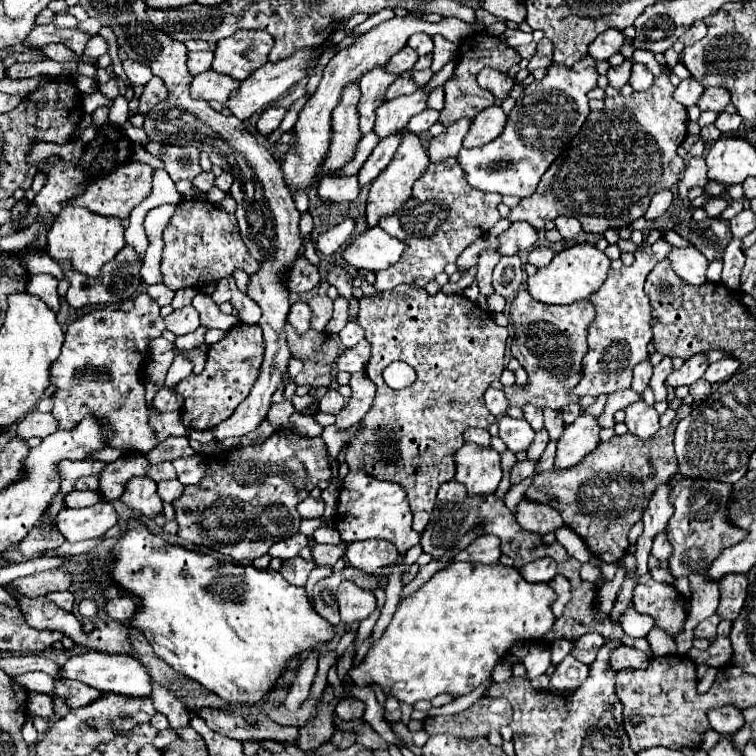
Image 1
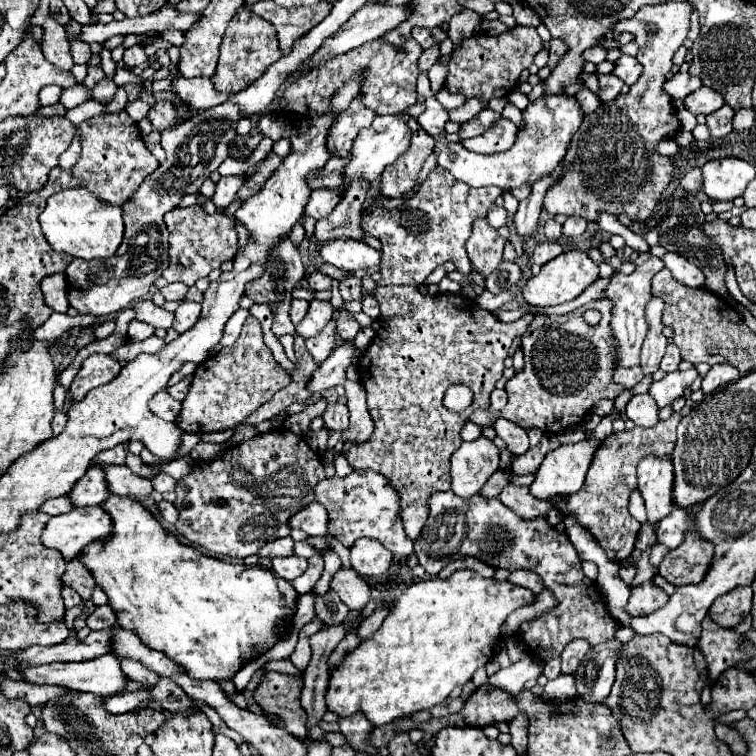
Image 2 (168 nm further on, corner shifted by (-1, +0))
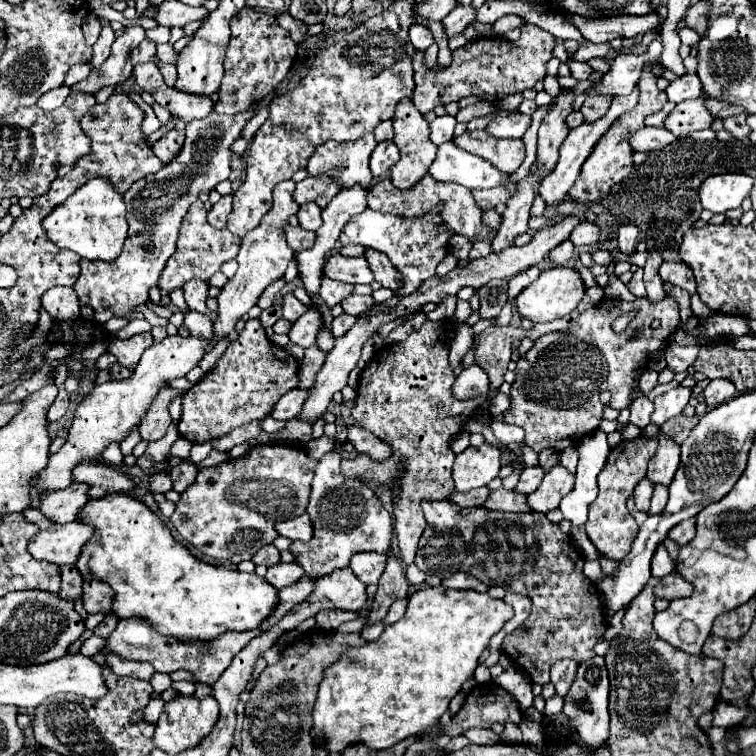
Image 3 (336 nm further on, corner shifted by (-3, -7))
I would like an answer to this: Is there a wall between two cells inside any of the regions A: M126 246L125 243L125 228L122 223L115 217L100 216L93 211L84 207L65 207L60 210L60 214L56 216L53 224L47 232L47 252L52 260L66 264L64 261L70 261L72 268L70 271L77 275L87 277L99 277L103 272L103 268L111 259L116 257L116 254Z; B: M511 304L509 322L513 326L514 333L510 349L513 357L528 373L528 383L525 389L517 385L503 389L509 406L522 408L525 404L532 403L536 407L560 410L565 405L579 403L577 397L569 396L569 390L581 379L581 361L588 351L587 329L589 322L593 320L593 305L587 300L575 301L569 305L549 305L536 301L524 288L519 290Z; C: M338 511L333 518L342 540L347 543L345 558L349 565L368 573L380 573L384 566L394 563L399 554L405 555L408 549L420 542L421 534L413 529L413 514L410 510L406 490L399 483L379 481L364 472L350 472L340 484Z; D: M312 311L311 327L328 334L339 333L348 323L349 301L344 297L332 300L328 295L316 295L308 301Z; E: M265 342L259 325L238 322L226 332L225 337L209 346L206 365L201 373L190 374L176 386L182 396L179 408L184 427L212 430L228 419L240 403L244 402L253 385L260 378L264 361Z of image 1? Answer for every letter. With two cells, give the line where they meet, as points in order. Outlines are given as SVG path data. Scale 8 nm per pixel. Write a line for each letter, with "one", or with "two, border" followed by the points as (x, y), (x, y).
A: one
B: one
C: two, border (347, 544), (359, 539), (383, 538), (390, 540), (395, 545), (398, 554)
D: two, border (334, 300), (332, 316), (327, 321), (324, 327), (325, 330)
E: one

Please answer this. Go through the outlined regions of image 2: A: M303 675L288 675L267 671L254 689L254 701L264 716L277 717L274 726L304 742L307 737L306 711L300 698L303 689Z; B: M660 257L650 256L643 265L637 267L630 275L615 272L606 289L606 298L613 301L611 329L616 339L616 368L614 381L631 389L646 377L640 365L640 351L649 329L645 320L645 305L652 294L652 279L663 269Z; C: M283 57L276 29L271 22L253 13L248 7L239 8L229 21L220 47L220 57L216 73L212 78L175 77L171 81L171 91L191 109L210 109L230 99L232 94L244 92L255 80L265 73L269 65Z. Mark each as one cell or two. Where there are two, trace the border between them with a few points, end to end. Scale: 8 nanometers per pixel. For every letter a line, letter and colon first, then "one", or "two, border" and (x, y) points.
A: one
B: one
C: two, border (211, 78), (212, 85), (219, 92), (231, 94)

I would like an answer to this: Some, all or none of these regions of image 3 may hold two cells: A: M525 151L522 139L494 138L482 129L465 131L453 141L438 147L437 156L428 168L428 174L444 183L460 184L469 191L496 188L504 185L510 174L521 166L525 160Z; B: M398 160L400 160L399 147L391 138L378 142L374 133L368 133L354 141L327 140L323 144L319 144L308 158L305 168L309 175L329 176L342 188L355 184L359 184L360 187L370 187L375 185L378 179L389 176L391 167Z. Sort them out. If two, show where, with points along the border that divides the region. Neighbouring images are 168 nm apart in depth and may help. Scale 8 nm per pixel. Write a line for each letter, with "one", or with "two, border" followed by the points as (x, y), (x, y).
A: two, border (452, 141), (463, 150), (486, 159), (501, 171), (509, 174)
B: two, border (378, 142), (370, 153), (368, 162), (372, 185)

